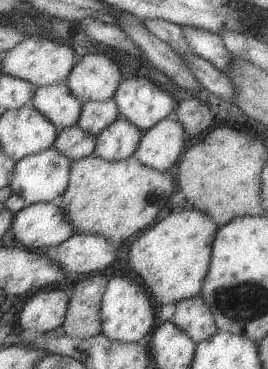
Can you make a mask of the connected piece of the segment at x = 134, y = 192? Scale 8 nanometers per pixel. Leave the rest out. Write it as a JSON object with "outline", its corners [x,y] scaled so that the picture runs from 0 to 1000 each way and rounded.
{"outline":[[[340,417],[332,425],[265,439],[265,469],[250,512],[231,523],[216,550],[265,602],[287,634],[340,634],[384,640],[444,664],[444,653],[466,653],[496,631],[537,626],[563,615],[593,583],[593,572],[631,556],[631,531],[653,518],[657,496],[623,466],[597,466],[519,442],[496,423],[422,439],[388,434]]]}

